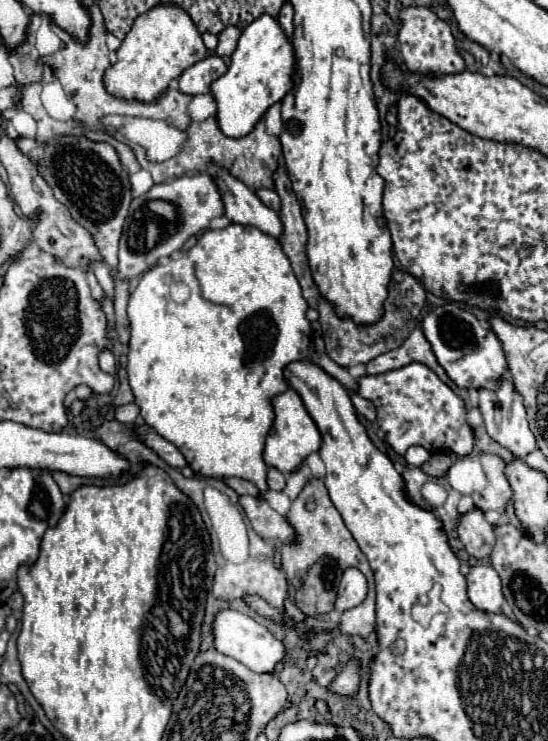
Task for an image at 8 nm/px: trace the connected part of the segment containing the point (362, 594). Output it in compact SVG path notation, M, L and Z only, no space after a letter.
M348 567L344 571L342 581L340 581L336 609L346 611L346 609L352 609L352 607L360 605L366 599L366 593L368 593L366 577L356 567Z

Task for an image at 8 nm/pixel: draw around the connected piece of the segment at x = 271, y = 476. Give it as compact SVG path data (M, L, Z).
M268 469L268 487L274 491L282 491L286 485L284 475L278 469Z

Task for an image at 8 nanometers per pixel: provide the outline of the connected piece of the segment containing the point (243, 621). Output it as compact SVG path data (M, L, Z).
M224 609L216 615L214 619L214 647L228 655L234 657L236 661L244 663L248 669L256 671L256 673L272 673L274 667L284 659L286 655L286 647L280 639L276 639L266 627L262 627L260 623L256 623L252 617L232 611L232 609Z

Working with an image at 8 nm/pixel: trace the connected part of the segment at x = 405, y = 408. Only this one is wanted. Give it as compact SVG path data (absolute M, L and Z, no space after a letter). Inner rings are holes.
M410 363L406 367L388 371L384 375L364 375L356 379L358 395L372 401L378 419L376 425L384 431L388 445L404 455L410 445L420 445L430 453L450 451L468 455L474 447L474 433L466 423L466 405L438 375L424 367L424 363Z

